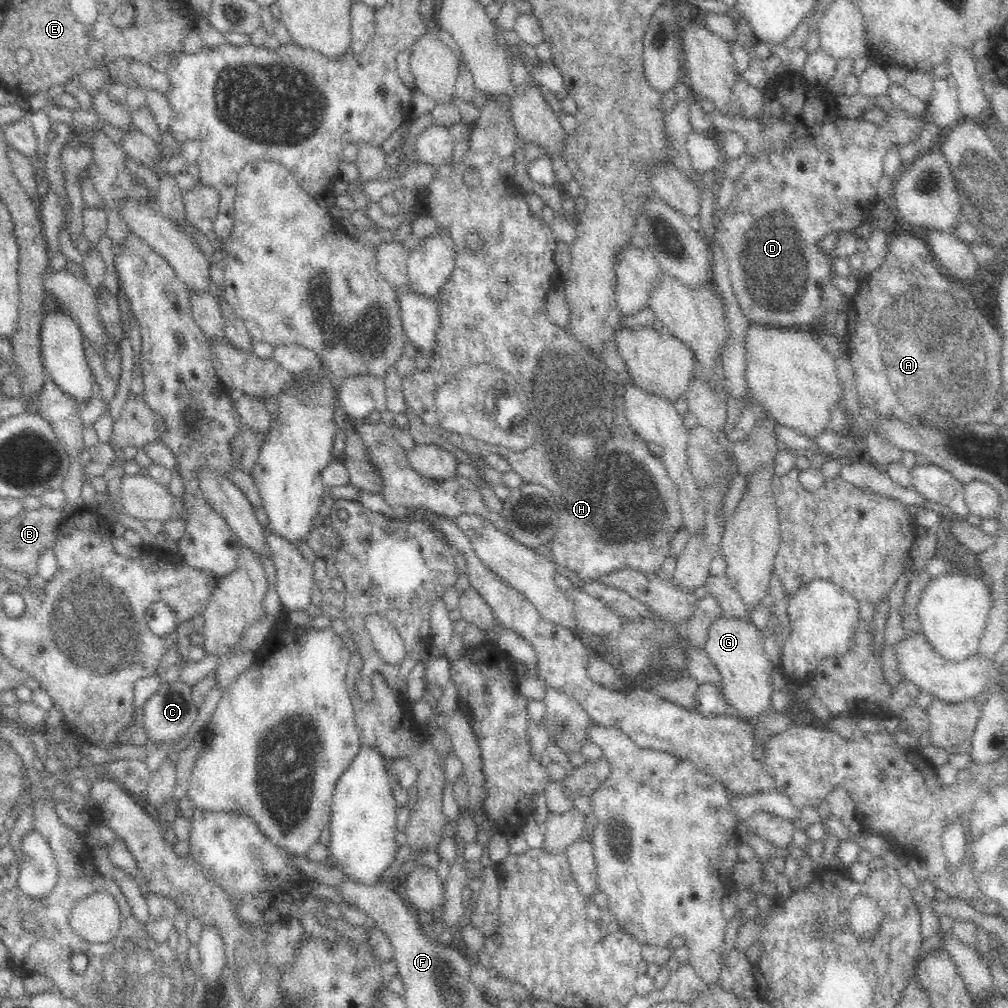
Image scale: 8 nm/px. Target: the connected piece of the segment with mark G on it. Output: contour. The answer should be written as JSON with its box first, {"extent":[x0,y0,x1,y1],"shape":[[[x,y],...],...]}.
{"extent":[704,613,773,720],"shape":[[[720,613],[708,627],[704,650],[722,677],[724,698],[738,710],[742,720],[770,712],[773,694],[773,662],[764,648],[764,633],[745,617],[730,617]]]}

